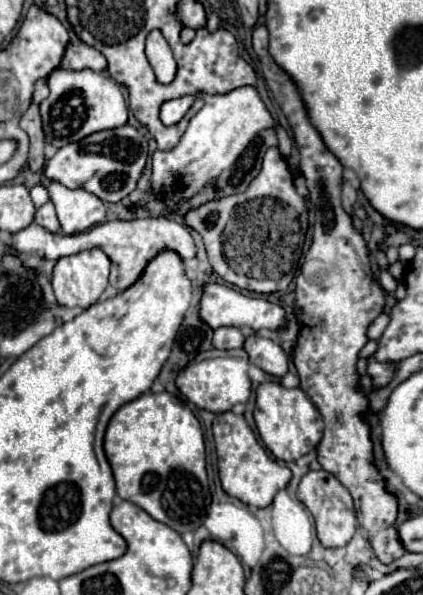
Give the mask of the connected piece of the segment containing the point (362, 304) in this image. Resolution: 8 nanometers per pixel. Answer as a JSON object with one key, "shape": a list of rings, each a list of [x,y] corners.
{"shape":[[[257,25],[253,29],[253,47],[259,57],[263,77],[291,125],[293,139],[301,155],[299,169],[307,181],[309,201],[315,207],[313,243],[305,255],[301,275],[297,275],[295,281],[295,313],[301,331],[297,337],[293,363],[301,379],[301,389],[307,393],[325,421],[323,437],[317,447],[319,463],[349,489],[355,501],[359,525],[367,529],[377,559],[389,565],[405,553],[395,529],[397,499],[385,491],[383,477],[373,467],[369,425],[363,421],[363,413],[367,411],[367,397],[357,391],[359,375],[355,371],[357,353],[369,341],[367,327],[383,311],[385,291],[371,277],[367,245],[361,233],[353,229],[351,217],[341,207],[343,165],[325,147],[321,135],[311,125],[307,107],[295,81],[271,59],[267,51],[269,31],[265,25]]]}

